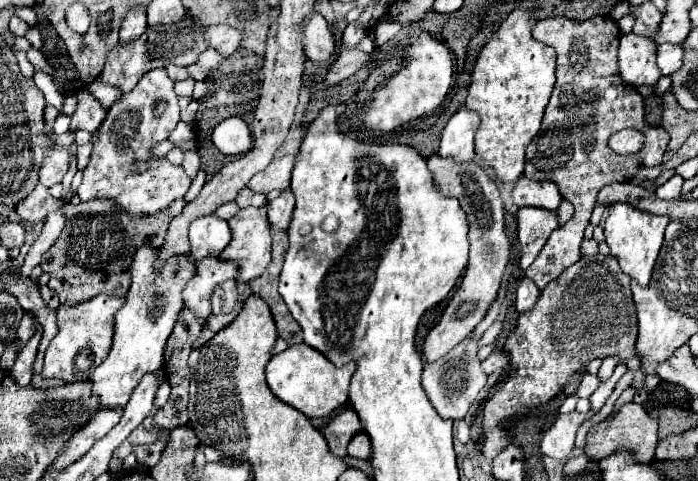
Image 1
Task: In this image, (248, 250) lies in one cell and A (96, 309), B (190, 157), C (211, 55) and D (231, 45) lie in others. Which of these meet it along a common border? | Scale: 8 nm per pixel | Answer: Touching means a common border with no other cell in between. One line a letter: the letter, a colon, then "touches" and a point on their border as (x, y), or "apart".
A: apart
B: apart
C: apart
D: apart

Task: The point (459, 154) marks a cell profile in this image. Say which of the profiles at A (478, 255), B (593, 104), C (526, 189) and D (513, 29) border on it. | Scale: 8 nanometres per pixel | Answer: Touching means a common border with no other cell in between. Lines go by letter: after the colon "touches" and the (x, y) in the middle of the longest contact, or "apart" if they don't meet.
A: touches (453, 160)
B: apart
C: apart
D: touches (476, 129)

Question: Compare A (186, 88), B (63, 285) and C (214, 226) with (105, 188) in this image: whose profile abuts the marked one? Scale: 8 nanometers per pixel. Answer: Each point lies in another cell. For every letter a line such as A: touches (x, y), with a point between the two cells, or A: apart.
A: touches (173, 90)
B: touches (127, 210)
C: apart

